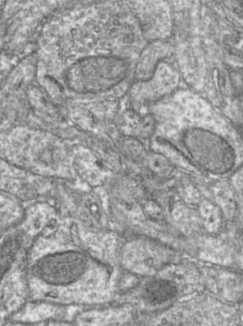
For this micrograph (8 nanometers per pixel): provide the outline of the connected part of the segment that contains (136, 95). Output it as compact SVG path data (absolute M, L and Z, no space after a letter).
M161 60L157 63L154 74L147 81L135 80L130 87L127 102L129 107L138 114L147 112L149 103L173 93L179 86L184 85L179 70L171 60Z

